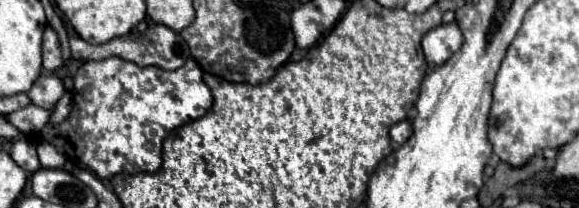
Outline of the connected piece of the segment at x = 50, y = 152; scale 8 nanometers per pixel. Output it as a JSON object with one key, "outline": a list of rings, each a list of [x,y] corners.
{"outline":[[[38,144],[38,158],[42,168],[62,168],[66,162],[66,158],[54,146],[44,146],[44,144]]]}

